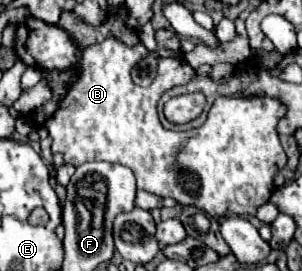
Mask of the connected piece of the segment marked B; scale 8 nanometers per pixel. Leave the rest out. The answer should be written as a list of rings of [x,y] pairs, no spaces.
[[[28,16],[22,24],[16,28],[16,54],[22,62],[26,62],[30,68],[38,70],[56,70],[56,72],[72,72],[78,66],[78,74],[74,80],[68,82],[68,90],[64,98],[58,104],[58,110],[50,118],[50,138],[52,138],[52,152],[62,154],[66,164],[80,166],[84,162],[92,160],[104,160],[104,162],[120,162],[128,166],[136,179],[136,186],[140,190],[152,192],[162,198],[172,198],[178,204],[184,206],[196,206],[208,212],[210,216],[222,218],[226,214],[256,214],[258,206],[268,202],[272,188],[274,188],[274,176],[278,170],[286,166],[286,154],[278,140],[276,124],[286,114],[286,106],[280,102],[280,98],[226,98],[218,96],[206,114],[206,122],[200,128],[192,128],[188,132],[184,130],[164,130],[156,104],[160,96],[182,84],[188,84],[196,78],[196,72],[190,68],[188,62],[180,58],[160,58],[158,62],[158,74],[154,82],[146,88],[136,86],[132,82],[132,68],[138,64],[139,57],[149,55],[149,50],[143,45],[126,46],[122,40],[106,38],[100,44],[92,44],[86,48],[78,48],[76,42],[68,36],[66,30],[46,24],[44,20],[38,20],[34,16]]]

